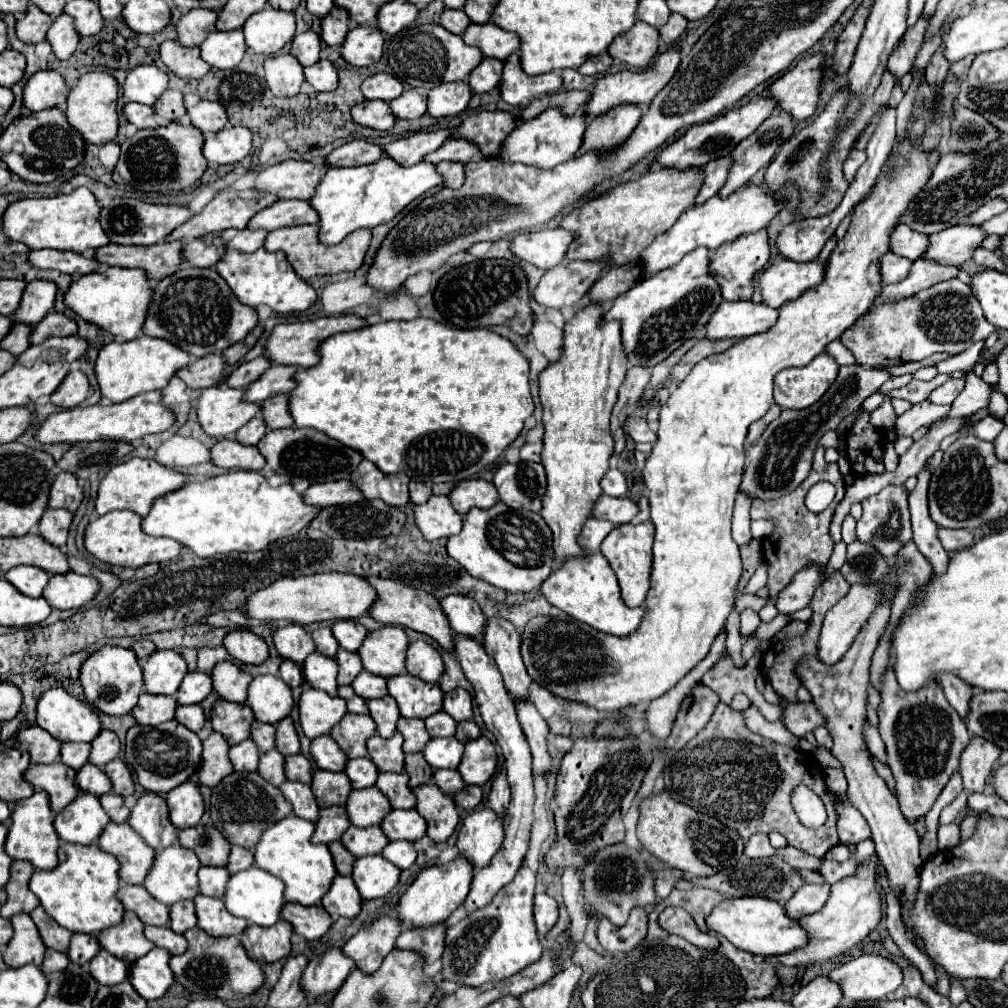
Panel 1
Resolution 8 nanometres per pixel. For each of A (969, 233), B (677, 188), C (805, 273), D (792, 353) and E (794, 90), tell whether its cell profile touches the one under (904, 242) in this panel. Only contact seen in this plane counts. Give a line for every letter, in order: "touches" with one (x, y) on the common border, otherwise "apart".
A: touches (926, 247)
B: apart
C: apart
D: touches (889, 236)
E: apart

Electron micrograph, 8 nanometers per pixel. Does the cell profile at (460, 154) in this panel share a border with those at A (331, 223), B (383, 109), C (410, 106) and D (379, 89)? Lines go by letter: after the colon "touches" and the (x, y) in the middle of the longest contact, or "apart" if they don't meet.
A: touches (429, 162)
B: apart
C: apart
D: apart

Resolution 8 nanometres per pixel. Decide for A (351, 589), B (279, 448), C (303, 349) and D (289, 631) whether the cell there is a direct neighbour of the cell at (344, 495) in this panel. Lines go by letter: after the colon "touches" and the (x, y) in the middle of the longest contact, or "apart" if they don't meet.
A: apart
B: touches (323, 482)
C: apart
D: apart

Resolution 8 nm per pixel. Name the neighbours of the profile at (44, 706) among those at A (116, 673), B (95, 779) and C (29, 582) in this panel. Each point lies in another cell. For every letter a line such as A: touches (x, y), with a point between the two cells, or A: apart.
A: touches (92, 705)
B: apart
C: apart

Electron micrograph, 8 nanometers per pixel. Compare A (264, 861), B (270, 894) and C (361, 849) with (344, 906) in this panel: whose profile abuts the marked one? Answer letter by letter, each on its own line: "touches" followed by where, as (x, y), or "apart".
A: touches (328, 889)
B: apart
C: apart

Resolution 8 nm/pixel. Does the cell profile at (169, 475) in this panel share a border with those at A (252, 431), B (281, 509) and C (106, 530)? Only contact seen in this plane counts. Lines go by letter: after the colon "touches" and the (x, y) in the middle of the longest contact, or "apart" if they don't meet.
A: apart
B: touches (163, 495)
C: touches (122, 509)

